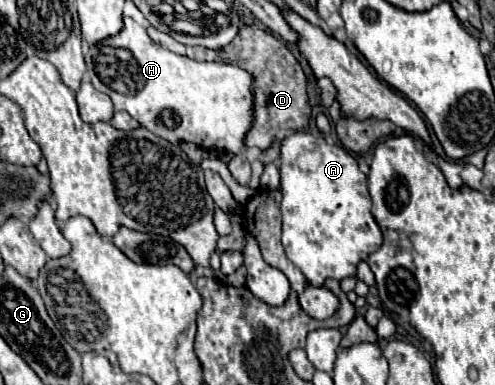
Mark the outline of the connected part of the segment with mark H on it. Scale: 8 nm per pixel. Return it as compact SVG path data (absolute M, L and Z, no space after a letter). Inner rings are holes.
M131 17L123 19L125 27L119 35L101 41L85 51L85 63L89 81L101 93L107 93L115 105L115 111L127 111L141 127L149 129L157 137L179 143L193 143L197 147L213 151L239 153L243 149L243 137L251 127L251 75L235 65L227 63L199 63L191 57L175 55L169 49L151 41L147 31Z

